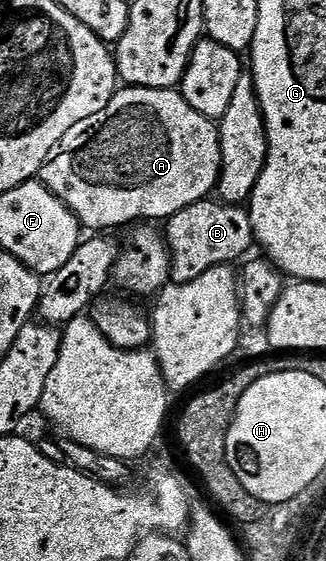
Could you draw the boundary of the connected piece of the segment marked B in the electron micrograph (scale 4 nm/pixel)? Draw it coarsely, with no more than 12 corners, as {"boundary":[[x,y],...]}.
{"boundary":[[197,201],[165,222],[170,281],[188,284],[256,245],[250,213]]}

